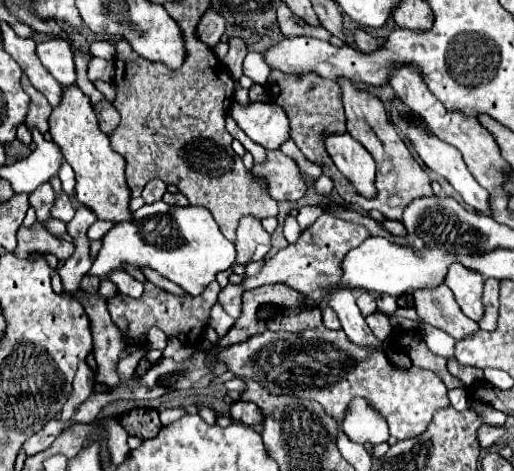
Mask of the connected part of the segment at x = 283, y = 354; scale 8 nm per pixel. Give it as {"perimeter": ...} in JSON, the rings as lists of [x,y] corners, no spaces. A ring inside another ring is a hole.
{"perimeter":[[[327,327],[307,329],[303,333],[265,331],[243,343],[221,349],[227,371],[239,379],[257,379],[273,395],[295,395],[321,403],[323,411],[343,423],[345,411],[355,397],[363,397],[387,421],[395,439],[421,435],[439,407],[449,405],[445,383],[427,369],[399,369],[381,349],[357,347],[347,335]]]}

